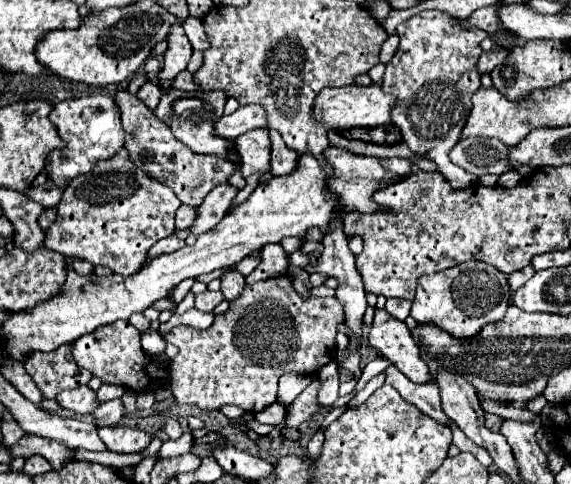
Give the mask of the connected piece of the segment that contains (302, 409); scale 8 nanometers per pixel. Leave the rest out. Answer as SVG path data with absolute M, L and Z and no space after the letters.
M314 379L308 389L304 389L296 401L290 405L290 415L288 415L288 423L286 427L294 427L298 429L298 425L302 421L306 421L310 415L314 415L316 411L320 411L318 403L316 403L316 393L318 393L318 387L320 387L320 379Z

